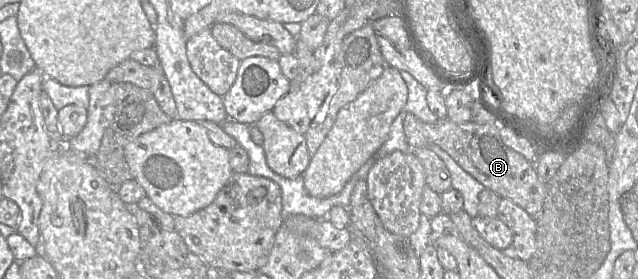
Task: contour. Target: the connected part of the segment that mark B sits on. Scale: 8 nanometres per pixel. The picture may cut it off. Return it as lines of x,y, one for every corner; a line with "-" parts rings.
411,113
403,121
404,133
411,148
437,145
446,151
466,172
502,198
510,199
535,220
539,218
546,197
546,184
541,182
536,164
504,144
499,125
477,124
472,121
455,123
448,118
425,123

